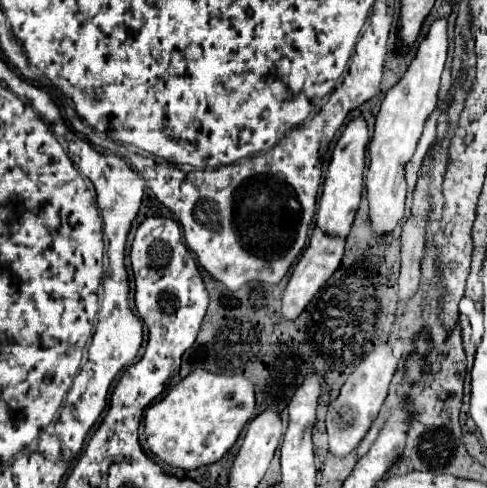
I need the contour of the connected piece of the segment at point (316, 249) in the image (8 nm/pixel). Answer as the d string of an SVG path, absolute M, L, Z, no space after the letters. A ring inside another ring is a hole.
M318 227L312 231L312 237L308 241L308 247L304 249L300 261L296 263L296 267L292 271L292 277L290 277L288 285L286 285L284 297L282 297L282 313L284 313L286 319L296 319L304 311L304 307L310 303L310 299L318 293L318 289L340 267L340 259L344 255L344 245L346 245L346 239L340 239L336 235L326 235Z

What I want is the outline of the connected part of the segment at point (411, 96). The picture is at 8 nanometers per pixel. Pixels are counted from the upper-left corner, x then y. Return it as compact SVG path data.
M438 17L432 21L426 39L420 41L416 55L406 67L400 81L386 93L380 111L376 115L376 127L368 147L370 167L366 175L366 189L368 189L372 229L378 235L392 233L402 221L404 201L406 201L404 165L414 155L416 143L422 135L422 127L436 107L446 53L448 53L448 21L444 17Z

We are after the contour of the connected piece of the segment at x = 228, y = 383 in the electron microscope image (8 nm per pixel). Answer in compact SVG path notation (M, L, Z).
M204 369L184 377L164 399L146 409L144 429L152 453L162 461L194 469L216 463L236 443L242 427L256 415L254 385L244 375L214 375Z

